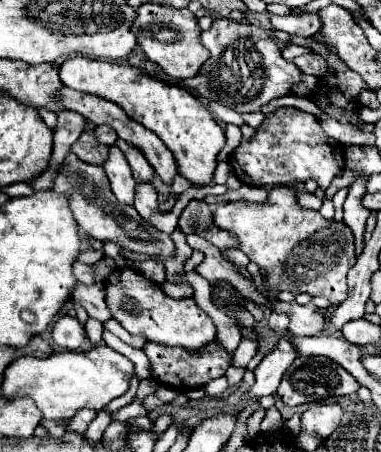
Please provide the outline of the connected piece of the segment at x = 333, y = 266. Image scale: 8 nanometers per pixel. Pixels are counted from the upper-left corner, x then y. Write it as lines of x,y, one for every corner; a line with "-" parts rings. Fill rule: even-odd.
274,186
268,194
268,202
228,202
220,204
212,216
214,226
228,230
236,236
238,248
250,258
250,262
258,264
262,270
266,270
266,284
280,292
288,290
292,294
308,292
310,296
324,296
330,300
332,306
338,306
346,300
348,296
348,286
346,286
346,274
348,270
356,264
354,256
354,246
352,246
352,232
340,222
336,224
334,220
326,220
320,216
316,210
306,210
296,202
294,190
290,186

